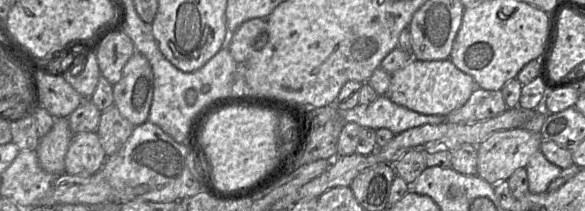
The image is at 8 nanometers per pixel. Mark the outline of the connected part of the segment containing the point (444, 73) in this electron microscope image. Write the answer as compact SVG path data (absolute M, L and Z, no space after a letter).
M412 58L405 66L391 73L386 96L394 103L424 115L446 116L463 106L476 88L472 76L461 71L449 59L421 61Z

